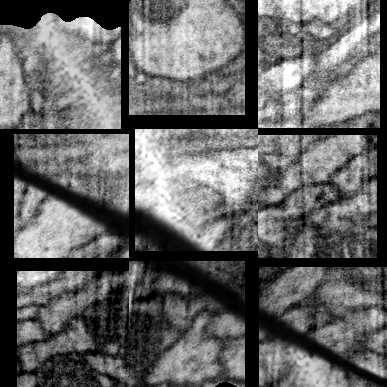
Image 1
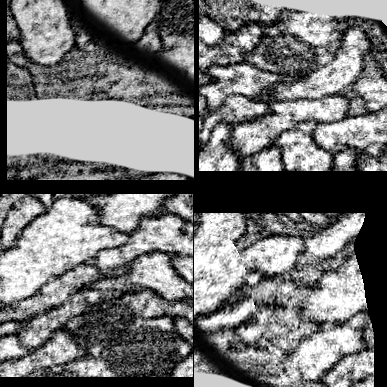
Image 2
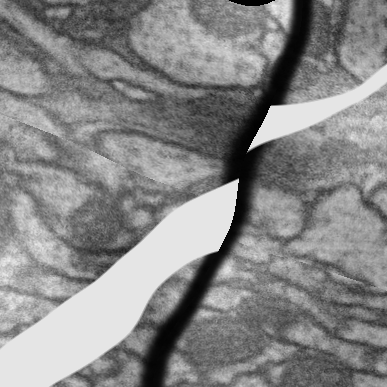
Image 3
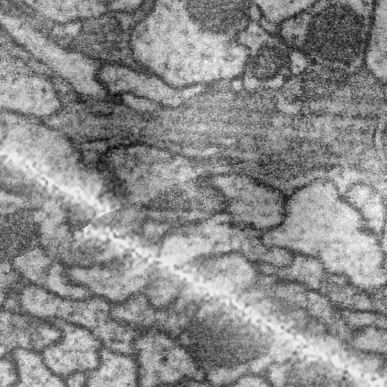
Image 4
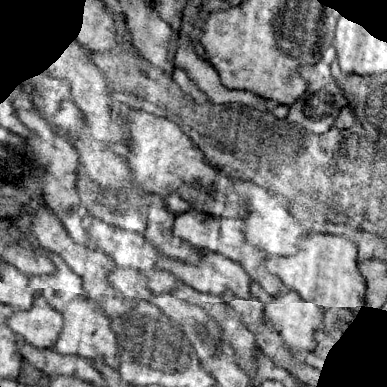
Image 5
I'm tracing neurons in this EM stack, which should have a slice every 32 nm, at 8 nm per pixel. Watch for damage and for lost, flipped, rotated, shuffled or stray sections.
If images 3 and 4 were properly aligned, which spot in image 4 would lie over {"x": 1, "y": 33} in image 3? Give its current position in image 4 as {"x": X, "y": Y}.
{"x": 13, "y": 53}

